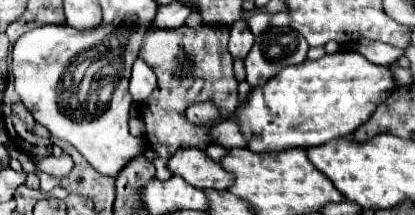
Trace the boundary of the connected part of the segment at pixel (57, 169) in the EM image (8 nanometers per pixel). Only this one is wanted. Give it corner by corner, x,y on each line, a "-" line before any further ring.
62,153
60,157
46,157
46,159
42,159
42,161
36,161
36,167
40,169
40,171
44,171
44,173
48,173
48,175
54,175
54,177
58,177
58,179
62,179
62,177
66,177
70,171
72,171
72,167
74,167
74,161
72,161
72,157
68,155
68,153

